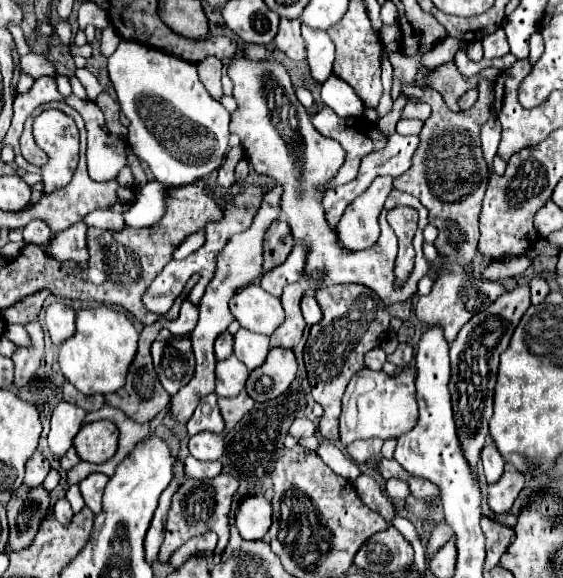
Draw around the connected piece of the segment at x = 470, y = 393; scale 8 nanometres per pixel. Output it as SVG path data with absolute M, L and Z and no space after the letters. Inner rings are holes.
M520 285L510 293L498 297L490 307L476 313L458 333L456 341L450 345L450 361L452 361L452 377L450 377L450 393L456 427L460 427L460 441L466 453L468 463L476 469L480 449L488 437L488 421L492 417L492 395L498 375L500 355L508 349L510 337L530 307L530 287Z

